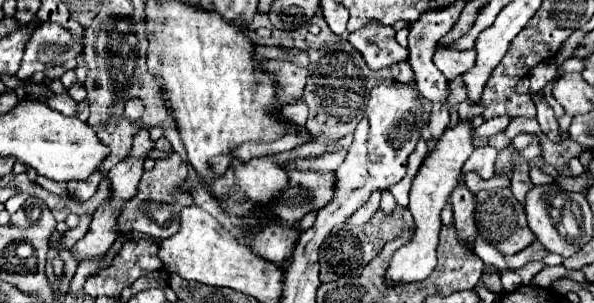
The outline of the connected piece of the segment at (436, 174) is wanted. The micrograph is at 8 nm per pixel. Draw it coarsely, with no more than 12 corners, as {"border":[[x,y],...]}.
{"border":[[460,120],[426,156],[410,188],[414,238],[386,282],[418,282],[436,268],[440,212],[472,154]]}

